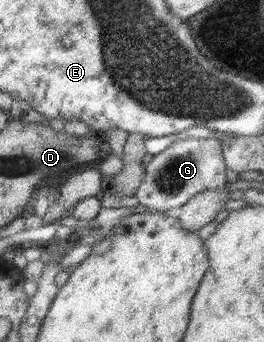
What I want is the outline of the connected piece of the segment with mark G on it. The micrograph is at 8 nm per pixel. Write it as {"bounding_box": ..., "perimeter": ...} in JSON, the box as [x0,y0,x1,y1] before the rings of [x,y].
{"bounding_box":[135,138,226,212],"perimeter":[[[214,138],[197,140],[177,140],[163,152],[155,154],[143,168],[141,184],[135,188],[135,197],[138,204],[151,211],[164,212],[164,210],[178,211],[181,205],[189,198],[209,188],[221,188],[226,184],[226,166],[221,154],[221,143]]]}

